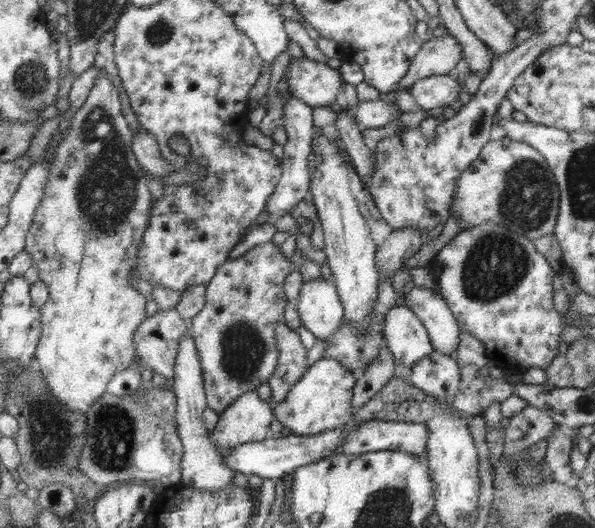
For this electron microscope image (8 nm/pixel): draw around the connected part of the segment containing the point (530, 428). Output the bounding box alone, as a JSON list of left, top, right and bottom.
[502,406,559,458]

